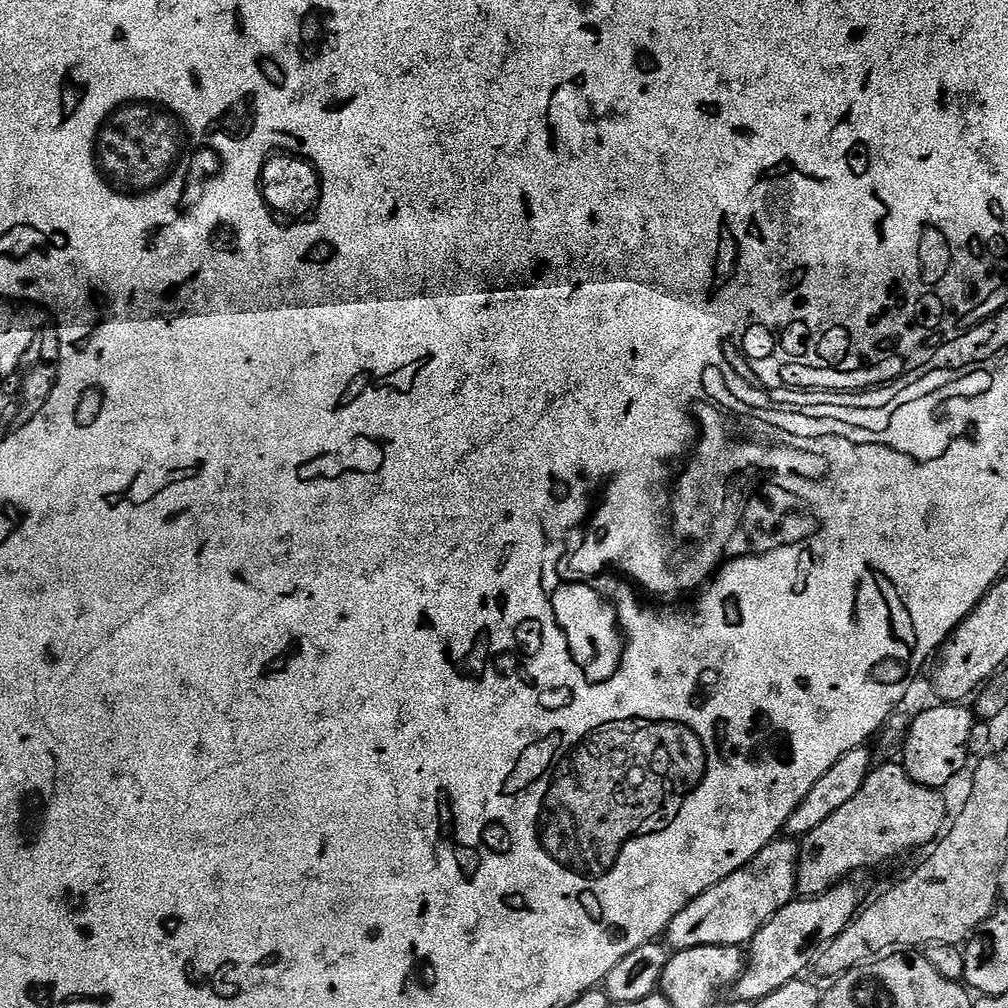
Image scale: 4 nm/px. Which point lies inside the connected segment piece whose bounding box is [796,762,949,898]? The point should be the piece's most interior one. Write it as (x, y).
(892, 815)

